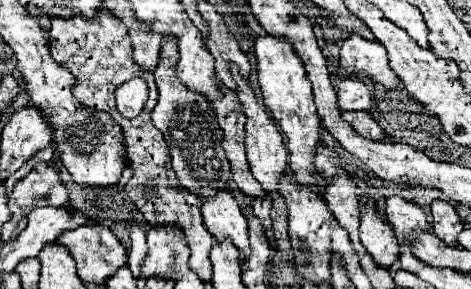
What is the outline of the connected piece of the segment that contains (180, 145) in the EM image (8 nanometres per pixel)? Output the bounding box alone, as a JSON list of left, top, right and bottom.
[152,38,232,198]

